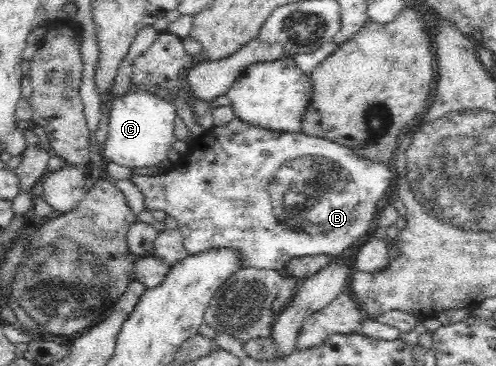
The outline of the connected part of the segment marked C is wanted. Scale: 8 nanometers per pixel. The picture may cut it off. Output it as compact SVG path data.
M127 92L123 97L113 100L109 104L108 136L101 151L105 161L113 161L126 168L151 168L159 165L167 158L167 152L176 141L173 126L176 118L177 104L165 101L149 92Z

